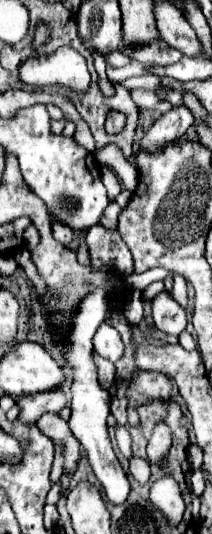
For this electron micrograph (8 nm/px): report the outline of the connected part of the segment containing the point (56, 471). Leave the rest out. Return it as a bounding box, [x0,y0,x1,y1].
[50,445,64,483]

